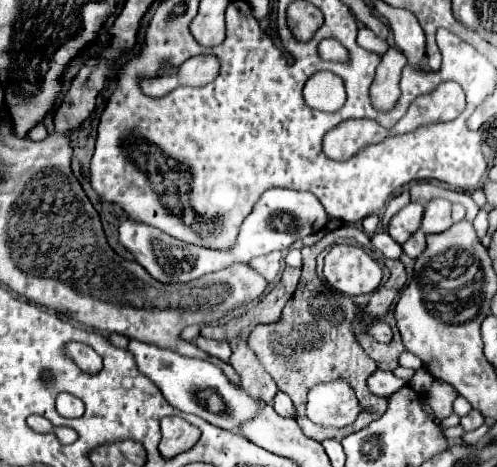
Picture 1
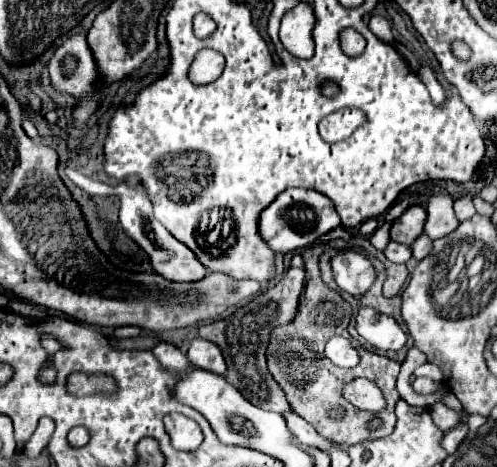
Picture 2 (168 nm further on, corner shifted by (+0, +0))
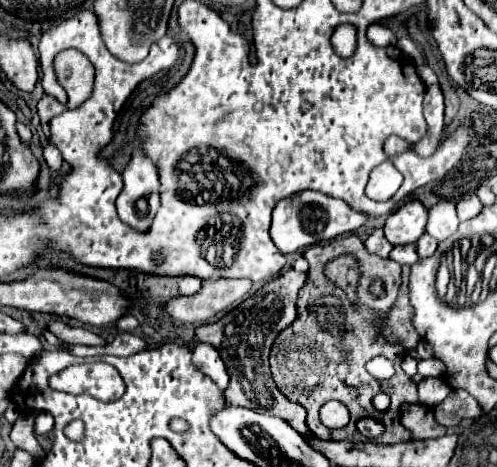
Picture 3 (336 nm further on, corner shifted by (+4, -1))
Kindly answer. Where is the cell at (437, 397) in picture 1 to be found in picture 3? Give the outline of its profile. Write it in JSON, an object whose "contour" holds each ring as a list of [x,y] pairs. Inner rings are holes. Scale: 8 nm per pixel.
{"contour":[[[451,390],[451,394],[435,406],[435,420],[447,428],[459,426],[463,418],[479,418],[481,406],[479,402],[465,390]]]}

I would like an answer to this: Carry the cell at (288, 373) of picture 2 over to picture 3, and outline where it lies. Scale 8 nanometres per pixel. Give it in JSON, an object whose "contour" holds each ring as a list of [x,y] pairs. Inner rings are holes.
{"contour":[[[341,236],[335,240],[329,240],[327,246],[325,244],[317,244],[317,246],[309,246],[303,252],[303,258],[309,262],[309,274],[307,274],[307,282],[299,292],[299,300],[297,300],[297,320],[287,326],[281,334],[279,334],[279,348],[275,348],[277,352],[289,354],[285,364],[287,372],[275,372],[277,374],[277,388],[293,402],[301,404],[307,410],[307,426],[309,430],[319,438],[319,440],[365,440],[365,436],[361,432],[357,432],[355,422],[359,418],[375,418],[377,422],[381,422],[385,426],[383,436],[377,438],[379,444],[397,444],[397,442],[405,442],[409,440],[409,432],[401,426],[401,406],[403,404],[419,404],[419,396],[417,396],[417,382],[413,382],[403,370],[401,370],[401,362],[405,356],[405,348],[401,344],[389,342],[387,338],[383,338],[379,332],[379,320],[375,316],[383,316],[391,310],[391,306],[395,304],[397,298],[397,290],[401,286],[401,266],[389,258],[381,258],[381,256],[373,256],[365,250],[363,242],[355,236]],[[325,248],[327,254],[325,256]],[[341,254],[351,254],[355,256],[355,260],[359,262],[359,270],[361,270],[361,278],[359,278],[359,290],[363,290],[363,286],[369,288],[369,280],[373,278],[381,278],[385,282],[387,288],[387,296],[385,298],[373,298],[369,294],[369,302],[361,300],[357,304],[351,304],[347,294],[337,288],[329,278],[323,276],[323,268],[329,260],[341,256]],[[379,336],[379,338],[375,338]],[[339,352],[349,352],[351,354],[351,364],[355,366],[363,366],[363,368],[351,368],[351,374],[343,380],[337,378],[337,370],[335,366],[339,364]],[[373,356],[389,356],[395,360],[397,372],[391,380],[377,380],[373,378],[367,370],[365,364],[373,358]],[[317,360],[317,362],[315,362]],[[325,366],[325,368],[323,368]],[[383,390],[395,390],[393,402],[389,412],[377,412],[371,404],[371,398],[377,392]],[[327,400],[341,400],[349,412],[351,412],[351,420],[347,426],[331,430],[327,426],[321,424],[319,420],[319,408],[327,402]]]}

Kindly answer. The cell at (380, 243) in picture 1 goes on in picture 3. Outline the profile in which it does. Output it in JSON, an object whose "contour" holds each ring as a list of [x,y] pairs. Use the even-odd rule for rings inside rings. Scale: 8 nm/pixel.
{"contour":[[[409,244],[409,246],[395,246],[393,252],[391,252],[391,260],[399,262],[399,264],[407,264],[407,266],[411,266],[411,264],[415,264],[415,262],[419,260],[419,256],[417,256],[415,246]]]}

